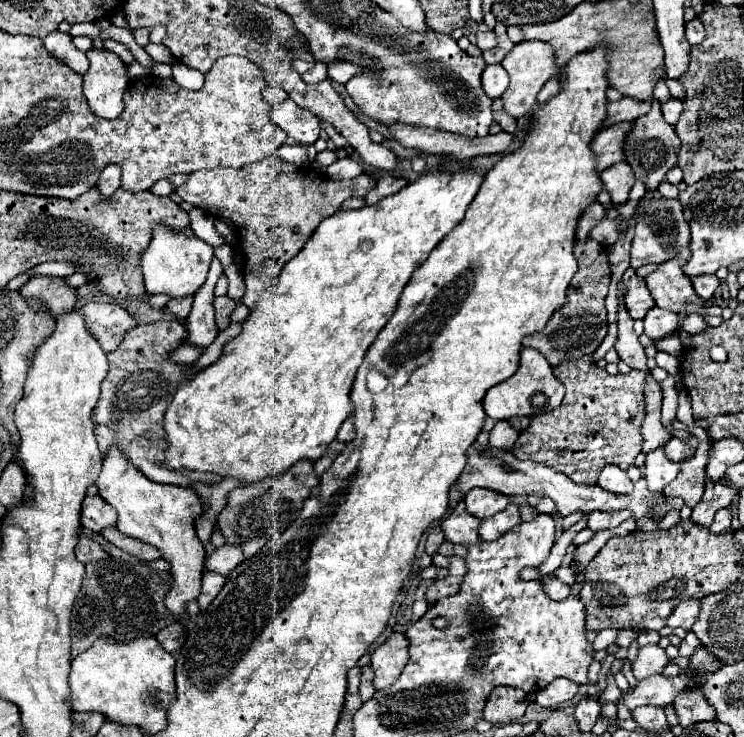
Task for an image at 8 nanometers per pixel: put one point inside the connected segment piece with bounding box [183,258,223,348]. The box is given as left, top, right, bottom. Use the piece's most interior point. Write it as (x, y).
(201, 327)

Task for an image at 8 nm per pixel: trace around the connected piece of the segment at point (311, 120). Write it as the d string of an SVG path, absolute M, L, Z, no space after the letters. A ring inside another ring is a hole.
M293 100L275 104L271 110L271 120L287 132L291 142L299 146L311 146L319 138L319 118L309 110L299 108Z

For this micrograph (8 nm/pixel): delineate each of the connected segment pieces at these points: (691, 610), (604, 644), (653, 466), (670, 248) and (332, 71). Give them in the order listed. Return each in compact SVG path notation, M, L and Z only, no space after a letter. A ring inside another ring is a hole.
M685 600L673 610L673 614L669 614L667 626L669 628L681 626L685 630L691 630L691 626L697 620L697 616L699 616L699 600Z
M605 629L600 631L593 642L594 649L596 651L605 650L611 644L614 644L617 632L618 630L615 629Z
M661 448L649 452L645 460L645 480L649 490L663 492L663 488L677 476L679 468L681 464L673 464L671 460L667 460Z
M657 190L647 192L635 206L635 238L631 242L631 268L659 264L673 258L679 248L689 244L689 224L683 218L681 202L663 198Z
M331 62L329 64L329 78L331 80L349 80L351 76L363 74L363 70L349 62Z

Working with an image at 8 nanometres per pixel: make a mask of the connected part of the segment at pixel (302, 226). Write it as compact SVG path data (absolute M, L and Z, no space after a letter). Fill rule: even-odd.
M263 158L239 170L219 166L205 172L191 172L187 174L187 182L175 190L185 202L205 210L209 216L229 218L239 226L245 278L243 304L247 308L253 308L257 300L273 292L281 266L305 246L321 220L333 216L343 200L351 196L363 198L375 186L375 180L367 174L335 182L305 168L283 170L283 166L287 164L281 158Z

